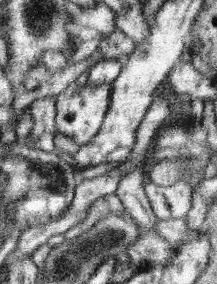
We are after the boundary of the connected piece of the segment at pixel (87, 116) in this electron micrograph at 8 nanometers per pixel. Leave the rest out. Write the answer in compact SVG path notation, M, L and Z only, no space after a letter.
M101 84L101 86L86 86L75 88L69 85L67 89L59 93L55 100L56 130L64 134L75 147L91 142L102 126L109 101L111 100L113 84Z

